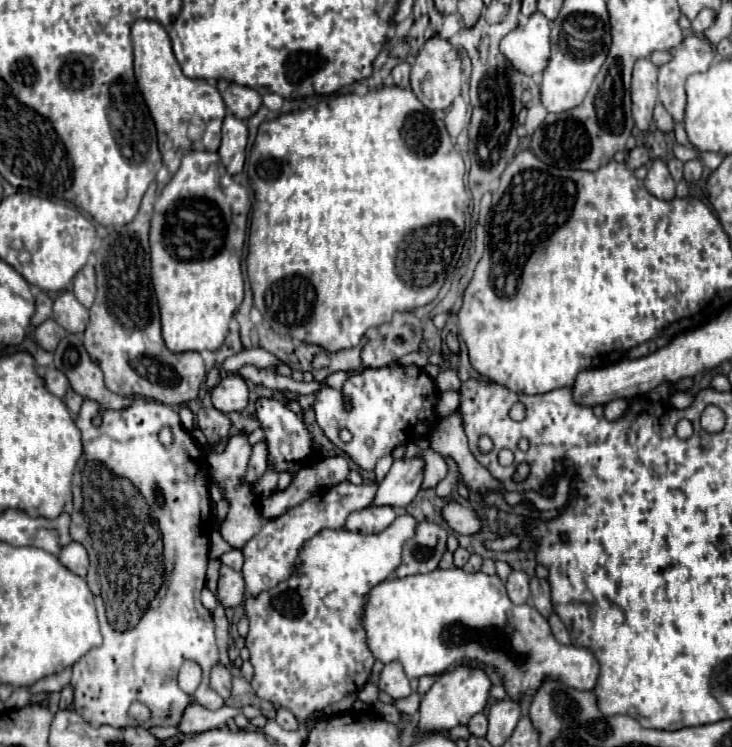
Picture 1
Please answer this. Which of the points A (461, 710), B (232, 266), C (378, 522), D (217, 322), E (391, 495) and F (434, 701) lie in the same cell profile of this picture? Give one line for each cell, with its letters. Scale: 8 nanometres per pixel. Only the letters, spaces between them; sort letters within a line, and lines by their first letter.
A F
B D
C
E

